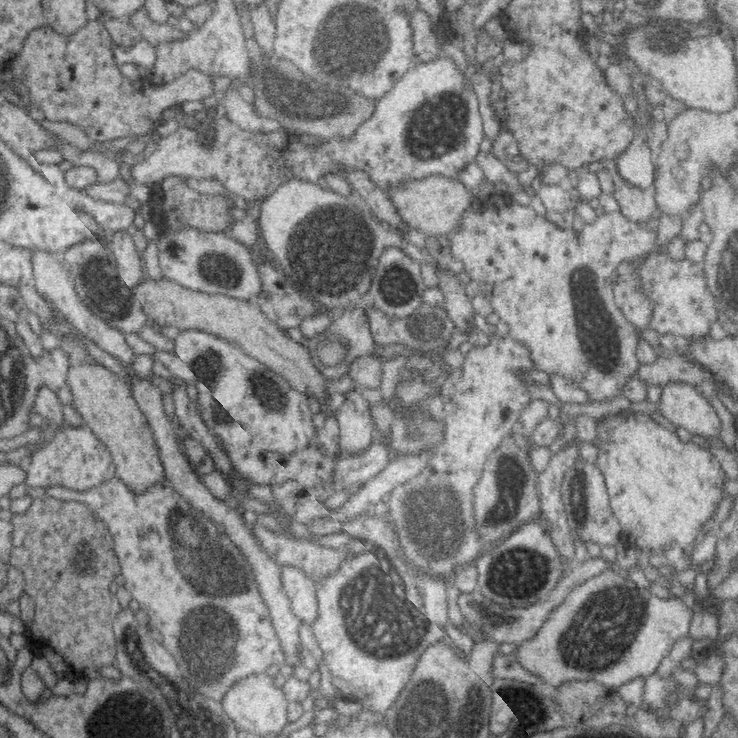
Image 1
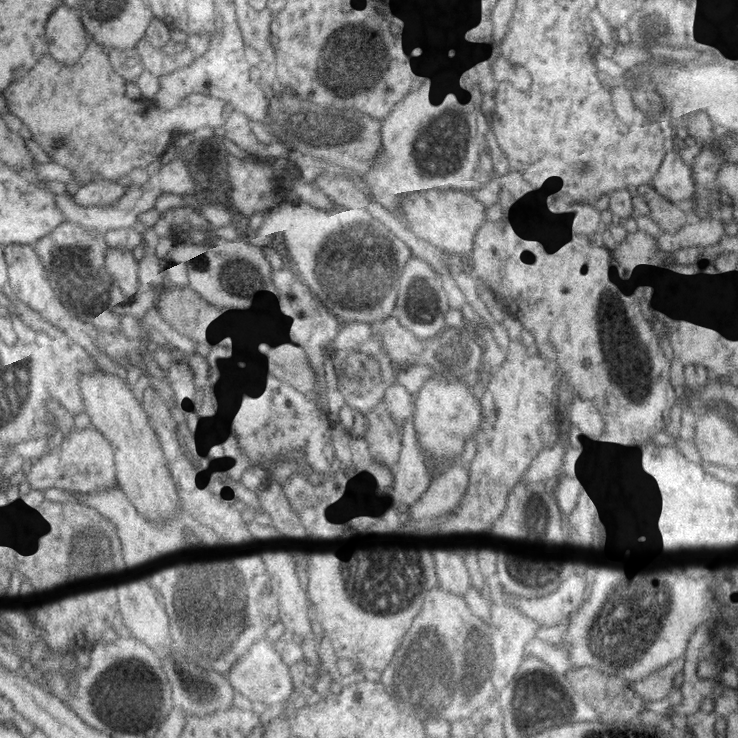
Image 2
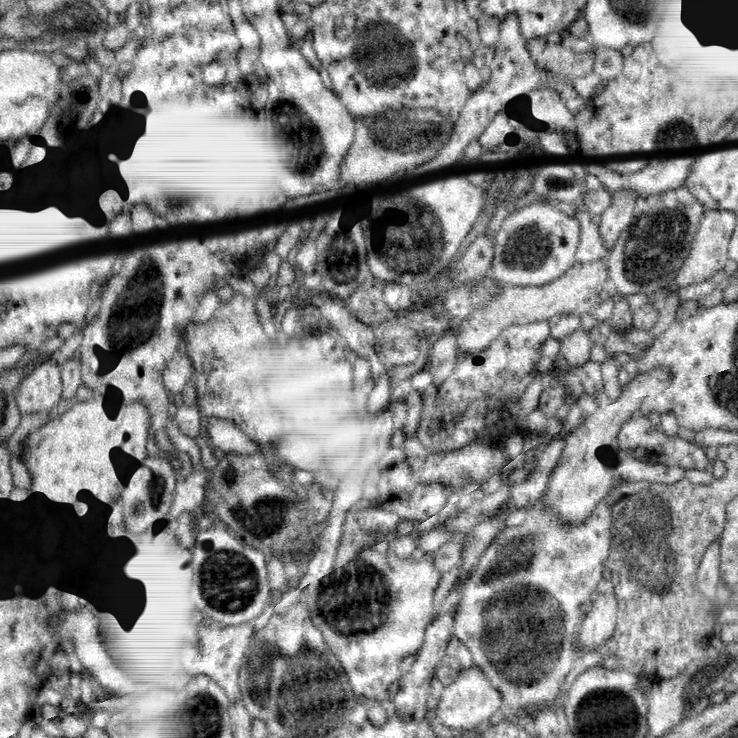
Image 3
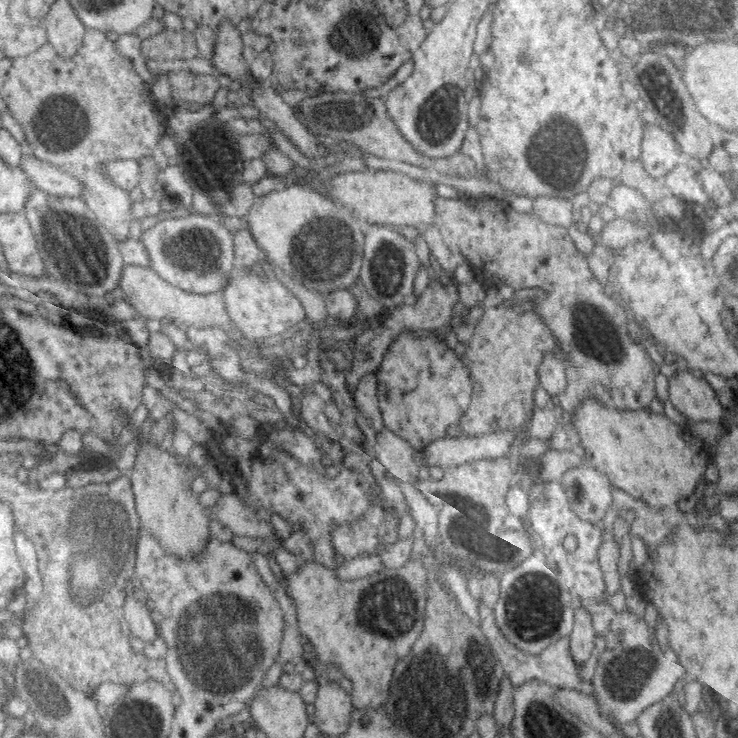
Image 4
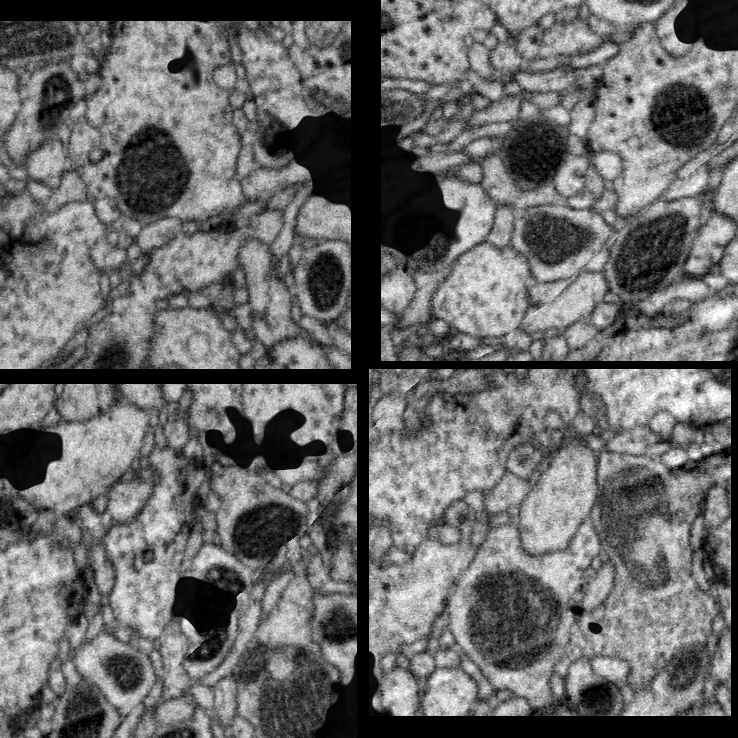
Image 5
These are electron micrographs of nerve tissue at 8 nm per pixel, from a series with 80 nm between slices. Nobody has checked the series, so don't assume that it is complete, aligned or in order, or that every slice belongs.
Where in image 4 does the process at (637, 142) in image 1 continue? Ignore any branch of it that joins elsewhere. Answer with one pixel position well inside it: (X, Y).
(659, 152)

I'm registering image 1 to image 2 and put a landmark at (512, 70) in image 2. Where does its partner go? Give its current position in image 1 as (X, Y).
(513, 45)

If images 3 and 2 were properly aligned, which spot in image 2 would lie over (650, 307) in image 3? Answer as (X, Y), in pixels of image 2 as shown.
(113, 325)

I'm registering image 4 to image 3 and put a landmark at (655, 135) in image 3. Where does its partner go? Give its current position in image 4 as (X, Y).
(80, 115)

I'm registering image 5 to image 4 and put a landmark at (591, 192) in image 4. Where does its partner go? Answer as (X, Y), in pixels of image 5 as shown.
(121, 212)

